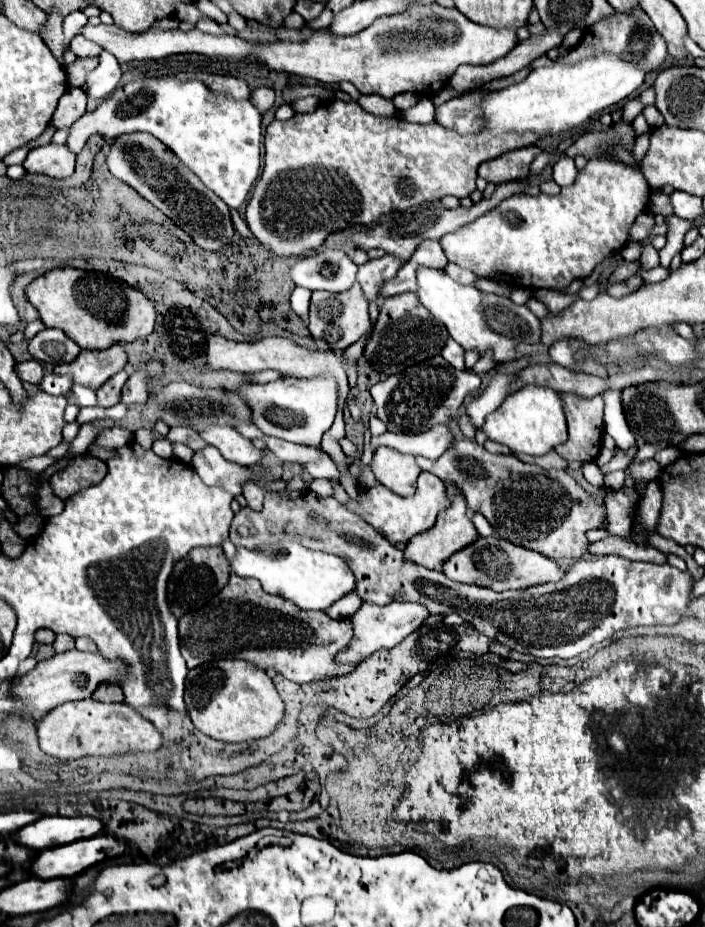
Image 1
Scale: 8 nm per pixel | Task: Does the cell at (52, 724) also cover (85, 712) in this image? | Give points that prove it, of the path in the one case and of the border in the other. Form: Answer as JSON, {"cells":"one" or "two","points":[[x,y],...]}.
{"cells":"one","points":[[68,721]]}

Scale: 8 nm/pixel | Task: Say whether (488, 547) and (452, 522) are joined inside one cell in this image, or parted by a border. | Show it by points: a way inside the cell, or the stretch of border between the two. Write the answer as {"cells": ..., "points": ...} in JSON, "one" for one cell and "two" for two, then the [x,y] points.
{"cells":"two","points":[[441,571],[446,560],[449,560],[462,548],[475,542],[479,537]]}

